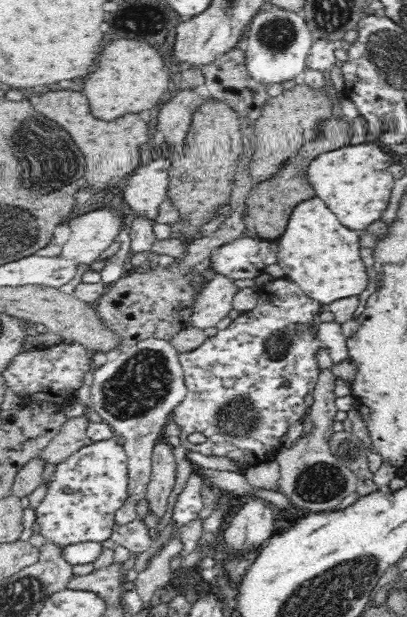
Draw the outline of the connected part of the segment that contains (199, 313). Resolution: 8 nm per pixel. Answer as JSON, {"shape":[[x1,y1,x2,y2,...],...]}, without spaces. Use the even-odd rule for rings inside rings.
{"shape":[[215,275,215,277,206,281,205,285,200,285,193,301,191,315,187,318,187,325,203,331,215,327,232,311,233,297,235,297,237,291,239,291,239,288,234,284,233,279,222,275]]}

